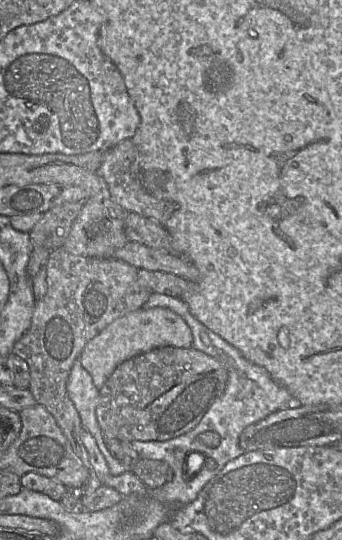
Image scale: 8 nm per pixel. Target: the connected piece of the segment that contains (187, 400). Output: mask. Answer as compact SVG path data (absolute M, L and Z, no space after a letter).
M158 347L119 364L99 390L96 418L105 438L166 441L196 427L225 391L228 372L215 358L194 349Z

